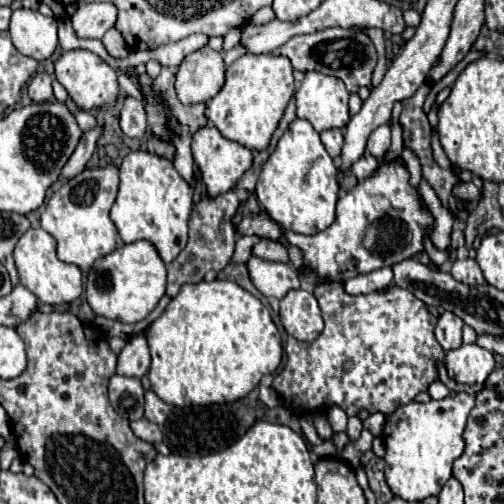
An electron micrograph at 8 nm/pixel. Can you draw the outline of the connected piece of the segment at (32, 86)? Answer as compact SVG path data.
M38 73L30 83L28 83L28 95L34 103L46 103L54 101L52 93L52 77L48 73Z

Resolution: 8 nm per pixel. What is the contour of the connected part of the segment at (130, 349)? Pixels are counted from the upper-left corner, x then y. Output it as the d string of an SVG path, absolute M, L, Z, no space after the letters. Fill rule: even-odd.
M134 335L128 339L126 347L118 355L116 373L126 377L142 377L150 367L150 349L144 335Z

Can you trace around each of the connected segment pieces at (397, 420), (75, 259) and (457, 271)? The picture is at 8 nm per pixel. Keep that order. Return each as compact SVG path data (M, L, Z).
M456 393L456 397L446 397L440 401L430 399L428 403L408 403L396 409L384 425L384 447L386 447L386 483L392 489L396 497L402 497L406 501L422 501L430 495L438 495L444 483L452 477L452 463L464 453L464 429L466 429L466 419L474 407L474 399L468 397L468 393Z
M108 165L100 169L84 169L80 175L68 179L48 201L42 213L42 229L58 243L58 259L78 265L88 271L98 257L112 253L118 245L118 231L110 219L110 207L118 193L118 169Z
M456 259L452 263L452 277L460 283L466 285L482 285L484 283L484 275L480 271L480 265L476 263L476 259Z

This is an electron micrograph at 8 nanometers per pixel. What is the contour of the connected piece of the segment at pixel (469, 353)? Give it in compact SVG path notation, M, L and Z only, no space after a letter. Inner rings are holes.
M460 345L444 357L450 379L456 383L484 383L494 369L494 357L490 351L478 345Z

